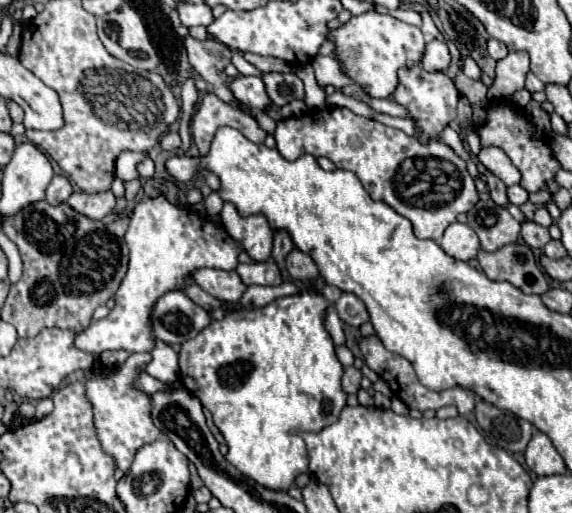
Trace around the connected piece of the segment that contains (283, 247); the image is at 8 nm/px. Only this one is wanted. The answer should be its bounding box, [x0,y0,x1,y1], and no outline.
[272,229,294,265]

